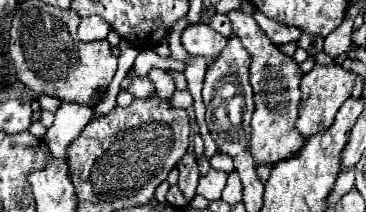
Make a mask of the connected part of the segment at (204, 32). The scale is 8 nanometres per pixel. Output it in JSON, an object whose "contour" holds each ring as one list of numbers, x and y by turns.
{"contour":[[194,24,182,32,182,44,192,56,204,56,208,60,218,58,226,46,226,38,214,32,208,24]]}

